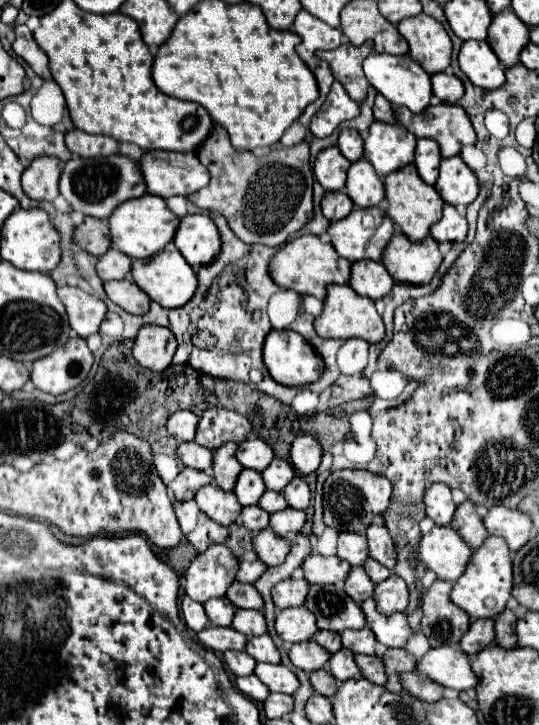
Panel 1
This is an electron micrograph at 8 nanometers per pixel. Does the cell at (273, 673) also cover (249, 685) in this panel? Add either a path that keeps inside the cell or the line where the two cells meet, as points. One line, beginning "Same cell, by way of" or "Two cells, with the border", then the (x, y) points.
Two cells, with the border (254, 673), (266, 686), (268, 686), (271, 693)

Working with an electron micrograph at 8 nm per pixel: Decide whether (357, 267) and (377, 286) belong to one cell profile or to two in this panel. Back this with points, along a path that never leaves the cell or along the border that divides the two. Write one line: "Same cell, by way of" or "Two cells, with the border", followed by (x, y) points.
Same cell, by way of (369, 280)

